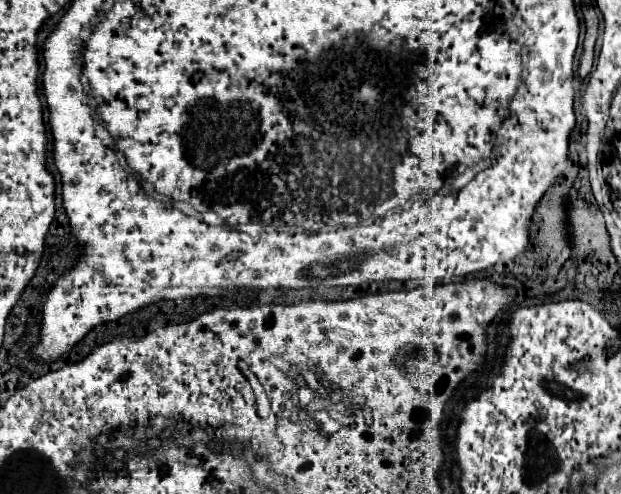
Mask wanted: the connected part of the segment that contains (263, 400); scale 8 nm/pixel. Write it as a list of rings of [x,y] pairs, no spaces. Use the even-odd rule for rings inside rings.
[[[238,362],[238,368],[240,368],[240,372],[244,374],[244,378],[248,380],[246,384],[250,384],[250,388],[252,388],[252,392],[254,392],[254,402],[256,402],[256,412],[258,412],[258,416],[260,418],[268,418],[269,416],[269,408],[268,408],[268,394],[264,392],[264,386],[262,386],[262,382],[256,378],[256,374],[250,370],[248,364],[246,362]]]

